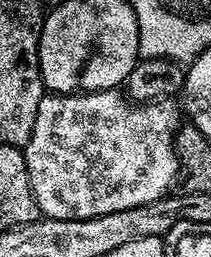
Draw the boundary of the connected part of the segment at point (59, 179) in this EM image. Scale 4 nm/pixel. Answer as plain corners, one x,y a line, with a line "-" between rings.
119,89
96,90
93,94
45,93
38,104
38,116
34,116
34,132
22,147
30,188
41,215
86,220
106,216
106,212
126,212
126,208
138,208
165,197
178,178
175,140
181,122
181,111
172,100
133,102

